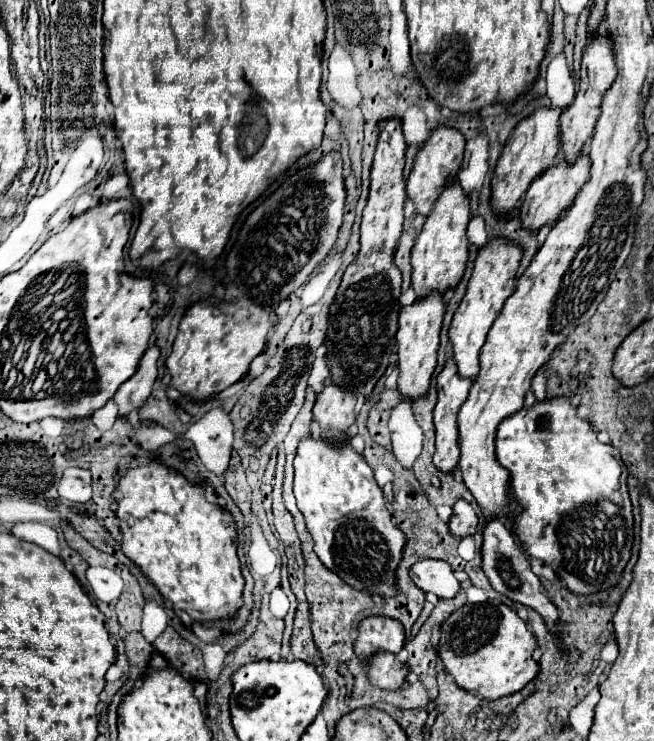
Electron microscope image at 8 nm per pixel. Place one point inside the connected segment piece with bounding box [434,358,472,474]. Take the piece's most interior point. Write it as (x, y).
(452, 390)

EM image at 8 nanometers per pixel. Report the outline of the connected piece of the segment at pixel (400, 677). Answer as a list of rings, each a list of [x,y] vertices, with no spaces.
[[[378,652],[368,662],[368,680],[382,690],[398,690],[406,682],[408,672],[408,666],[396,662],[396,656],[390,652]]]

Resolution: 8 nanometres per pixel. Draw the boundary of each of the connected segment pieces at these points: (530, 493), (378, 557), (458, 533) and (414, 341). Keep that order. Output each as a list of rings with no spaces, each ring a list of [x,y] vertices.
[[[556,396],[540,400],[534,406],[522,408],[520,412],[514,412],[514,416],[502,420],[496,434],[496,458],[510,472],[512,496],[522,506],[522,512],[512,524],[514,534],[526,552],[544,564],[552,564],[556,574],[566,580],[566,586],[574,594],[594,594],[612,588],[628,564],[634,540],[632,510],[626,512],[620,494],[620,452],[610,444],[598,442],[590,422],[576,414],[576,406],[572,406],[570,398]]]
[[[308,436],[298,446],[298,456],[294,460],[294,494],[298,510],[306,520],[306,528],[314,538],[314,552],[320,562],[338,574],[346,584],[366,592],[368,596],[378,594],[382,598],[394,596],[396,592],[396,568],[402,560],[402,548],[406,544],[406,534],[392,522],[392,516],[386,510],[386,502],[380,486],[374,480],[372,468],[366,460],[352,450],[348,442],[340,446],[326,444],[320,436]]]
[[[458,500],[454,504],[454,514],[448,522],[450,534],[456,538],[472,536],[476,532],[476,526],[478,526],[478,516],[476,516],[474,508],[466,500]]]
[[[432,294],[426,300],[416,300],[412,306],[404,306],[400,310],[400,318],[398,318],[400,328],[396,334],[398,366],[400,366],[398,392],[400,392],[400,396],[406,396],[406,400],[410,400],[410,402],[428,394],[430,378],[438,364],[436,352],[440,346],[442,320],[444,320],[444,302],[442,302],[442,296],[438,296],[438,294]]]

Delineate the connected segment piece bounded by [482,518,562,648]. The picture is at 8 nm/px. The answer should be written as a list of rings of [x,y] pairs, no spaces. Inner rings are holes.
[[[496,518],[490,520],[490,522],[486,524],[486,528],[484,528],[482,570],[484,570],[484,574],[488,576],[488,580],[490,580],[490,584],[492,584],[492,588],[494,588],[496,592],[508,596],[510,600],[514,600],[514,602],[518,602],[518,604],[524,604],[524,606],[534,608],[534,610],[542,616],[546,628],[558,638],[558,642],[560,642],[558,648],[562,648],[560,632],[558,632],[558,628],[554,628],[556,622],[558,622],[558,610],[556,610],[556,606],[548,600],[548,596],[546,596],[542,584],[540,584],[538,576],[530,570],[530,558],[528,558],[528,554],[524,554],[524,552],[520,550],[518,540],[516,540],[514,534],[504,526],[504,522],[500,522],[500,520],[496,520]]]

